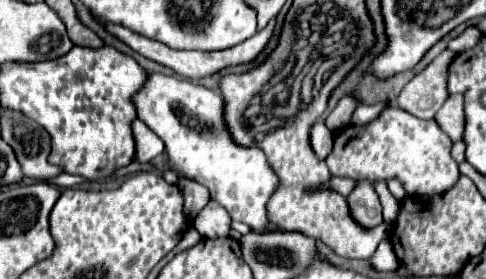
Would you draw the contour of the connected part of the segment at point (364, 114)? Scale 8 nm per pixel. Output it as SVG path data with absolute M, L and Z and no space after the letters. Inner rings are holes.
M380 102L380 104L374 104L374 106L368 106L368 104L358 104L354 116L352 116L352 124L364 124L364 122L370 122L378 116L378 112L382 112L382 108L386 106L386 102Z

